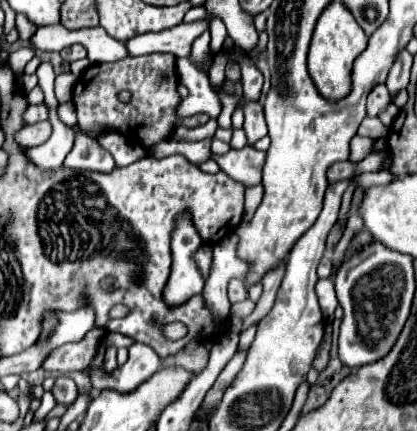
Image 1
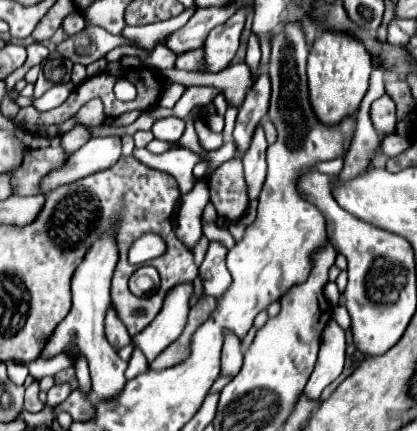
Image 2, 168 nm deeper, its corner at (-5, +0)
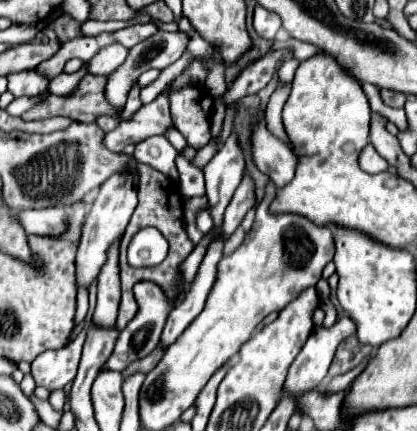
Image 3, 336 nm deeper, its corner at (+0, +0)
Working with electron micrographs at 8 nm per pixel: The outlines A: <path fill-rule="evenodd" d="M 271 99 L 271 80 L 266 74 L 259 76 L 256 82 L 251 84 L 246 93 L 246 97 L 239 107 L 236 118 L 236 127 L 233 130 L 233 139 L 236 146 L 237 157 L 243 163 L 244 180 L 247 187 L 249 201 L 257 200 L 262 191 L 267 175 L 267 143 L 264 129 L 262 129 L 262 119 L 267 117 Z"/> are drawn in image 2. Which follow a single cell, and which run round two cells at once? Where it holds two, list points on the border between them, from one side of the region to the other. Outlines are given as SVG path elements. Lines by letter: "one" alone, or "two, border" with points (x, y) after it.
A: two, border (261, 125), (255, 130), (242, 157)

